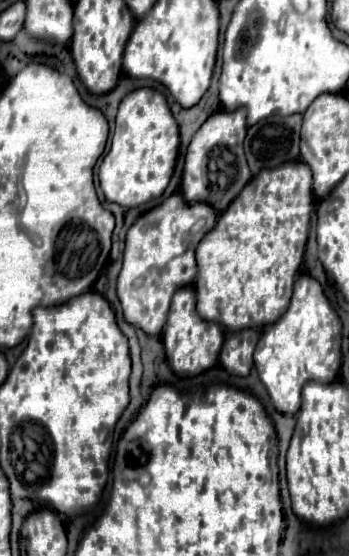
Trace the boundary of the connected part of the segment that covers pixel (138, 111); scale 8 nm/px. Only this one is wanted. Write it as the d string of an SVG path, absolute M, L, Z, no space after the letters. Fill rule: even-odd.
M154 87L130 91L120 101L112 145L98 169L98 181L106 199L130 209L160 197L174 171L178 143L178 125L166 103L166 97Z

